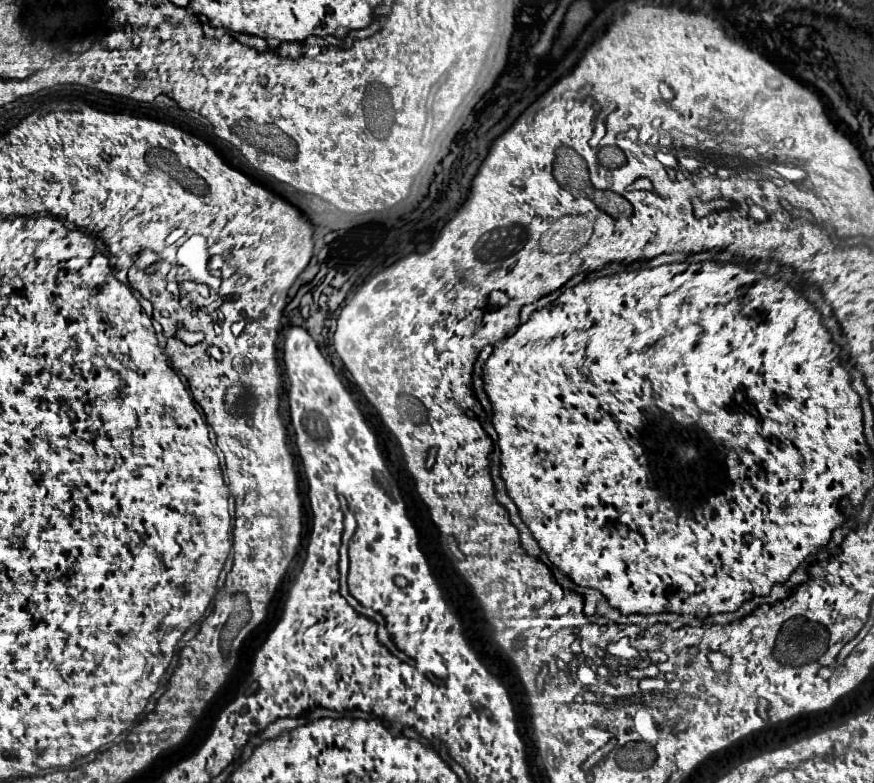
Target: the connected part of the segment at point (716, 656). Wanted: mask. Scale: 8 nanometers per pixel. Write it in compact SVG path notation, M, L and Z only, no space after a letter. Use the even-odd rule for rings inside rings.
M718 651L711 652L711 657L708 657L711 667L716 672L725 671L731 664L731 658L719 653Z

